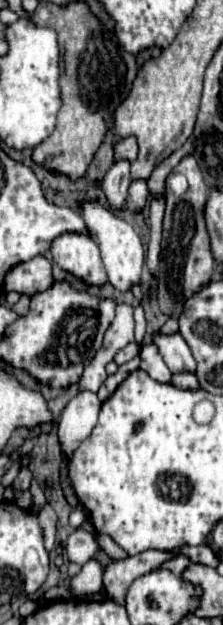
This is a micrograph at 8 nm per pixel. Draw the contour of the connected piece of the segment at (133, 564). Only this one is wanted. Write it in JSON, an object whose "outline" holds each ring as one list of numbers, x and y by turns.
{"outline":[[148,550,144,554,136,554,124,560,116,560,110,562,104,568,102,580,104,580,104,588,108,592,108,596,116,602,116,604,124,604,124,594,126,588,140,576,148,574,150,570,158,568,162,562,174,558,174,554,170,552,160,552,160,550]]}

